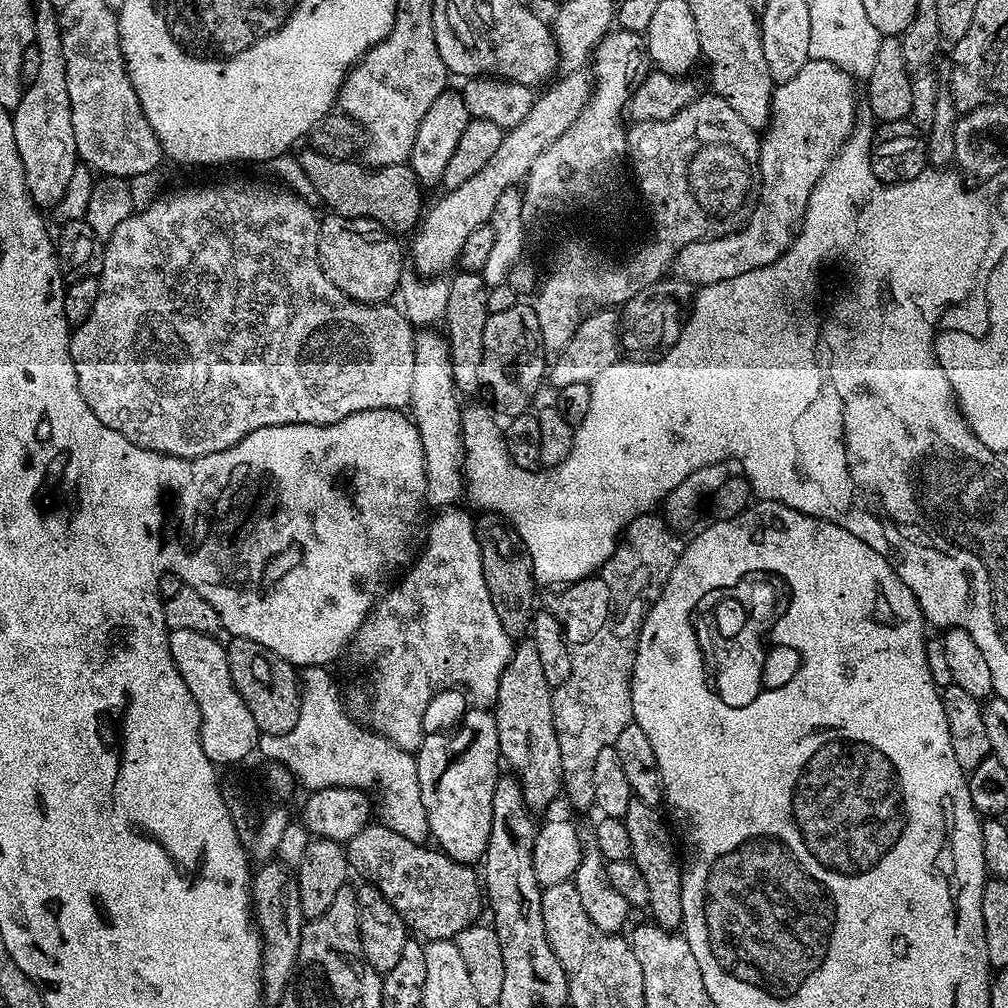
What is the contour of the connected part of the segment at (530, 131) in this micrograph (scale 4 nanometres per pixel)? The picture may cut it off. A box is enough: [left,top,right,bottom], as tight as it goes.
[411,69,592,277]

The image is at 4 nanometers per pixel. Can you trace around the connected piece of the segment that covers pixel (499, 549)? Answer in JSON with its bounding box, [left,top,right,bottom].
[475,512,538,638]

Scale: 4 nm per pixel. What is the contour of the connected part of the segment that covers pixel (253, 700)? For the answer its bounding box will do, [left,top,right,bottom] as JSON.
[226,636,302,736]

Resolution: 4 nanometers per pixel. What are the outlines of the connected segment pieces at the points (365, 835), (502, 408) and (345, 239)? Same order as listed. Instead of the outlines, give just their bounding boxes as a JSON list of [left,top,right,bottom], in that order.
[[348,822,482,941],[480,302,546,418],[316,214,402,304]]

